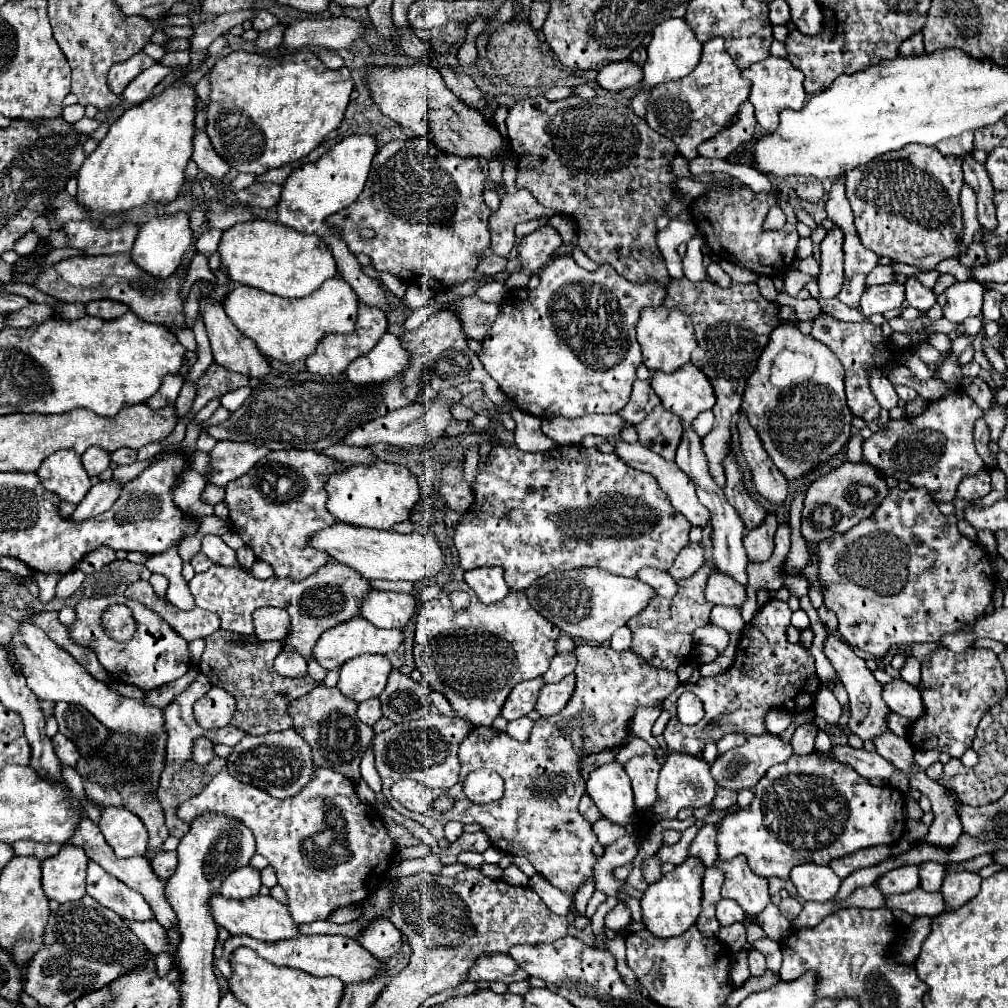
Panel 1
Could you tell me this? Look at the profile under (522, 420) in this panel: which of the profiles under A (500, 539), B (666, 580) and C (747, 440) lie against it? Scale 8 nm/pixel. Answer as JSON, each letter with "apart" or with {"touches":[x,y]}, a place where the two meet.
{"A":{"touches":[533,451]},"B":"apart","C":"apart"}

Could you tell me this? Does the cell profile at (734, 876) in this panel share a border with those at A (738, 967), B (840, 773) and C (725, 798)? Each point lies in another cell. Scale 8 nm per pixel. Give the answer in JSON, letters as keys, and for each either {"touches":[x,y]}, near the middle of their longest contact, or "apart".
{"A":"apart","B":{"touches":[748,864]},"C":"apart"}

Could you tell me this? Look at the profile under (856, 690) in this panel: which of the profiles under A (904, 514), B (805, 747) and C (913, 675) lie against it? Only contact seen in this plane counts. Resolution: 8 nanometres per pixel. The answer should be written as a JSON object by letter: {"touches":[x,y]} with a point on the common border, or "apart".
{"A":{"touches":[845,641]},"B":"apart","C":"apart"}

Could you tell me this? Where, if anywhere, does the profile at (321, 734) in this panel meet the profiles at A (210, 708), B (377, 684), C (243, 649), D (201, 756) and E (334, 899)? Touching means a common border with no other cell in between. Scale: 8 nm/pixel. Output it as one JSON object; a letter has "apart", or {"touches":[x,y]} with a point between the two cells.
{"A":"apart","B":{"touches":[346,696]},"C":{"touches":[293,700]},"D":"apart","E":{"touches":[339,773]}}

